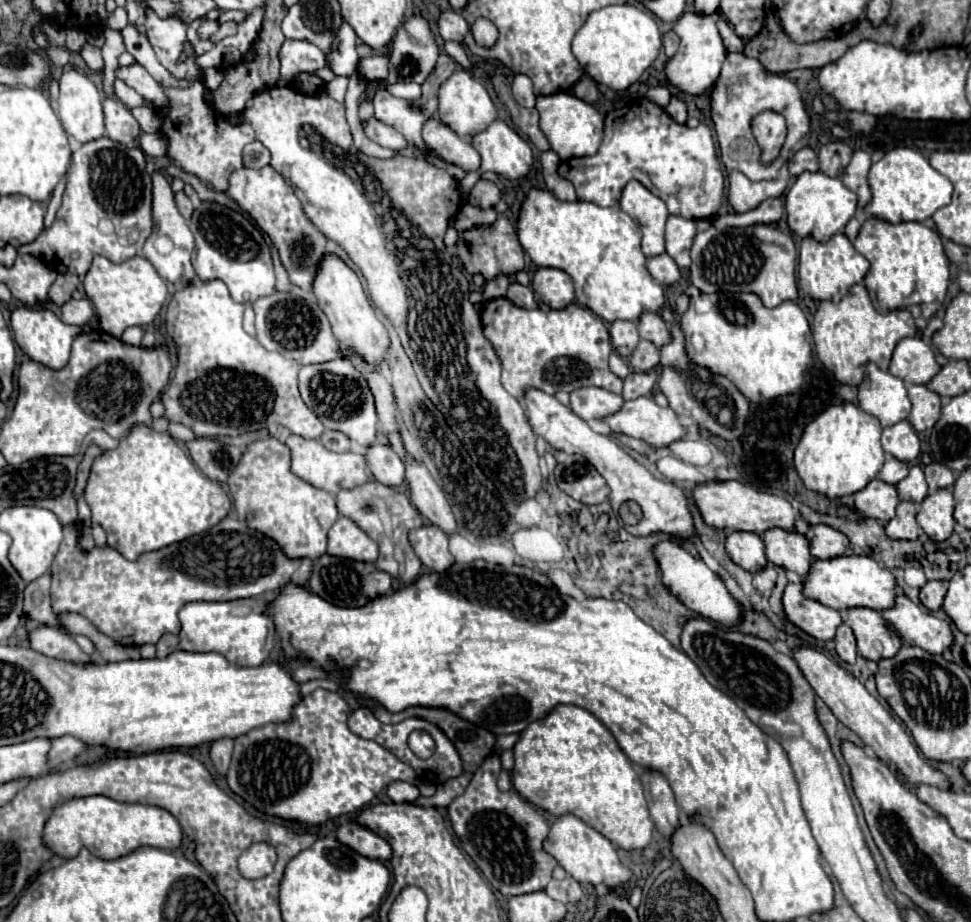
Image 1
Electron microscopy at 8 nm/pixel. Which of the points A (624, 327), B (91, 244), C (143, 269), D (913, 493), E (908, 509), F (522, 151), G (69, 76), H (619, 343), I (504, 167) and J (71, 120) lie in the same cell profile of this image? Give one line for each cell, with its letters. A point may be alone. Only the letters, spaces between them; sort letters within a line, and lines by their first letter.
A H
B
C
D
E
F I
G J

